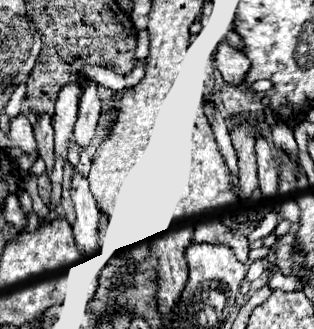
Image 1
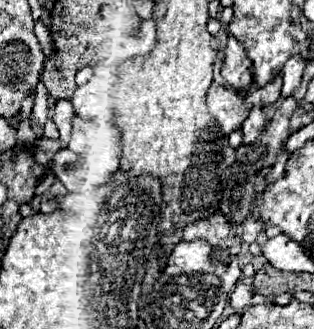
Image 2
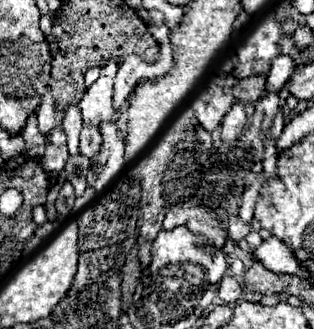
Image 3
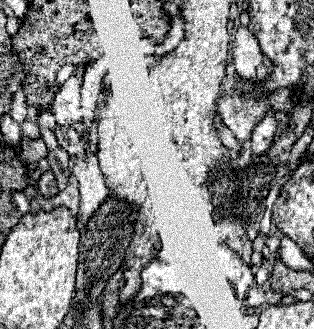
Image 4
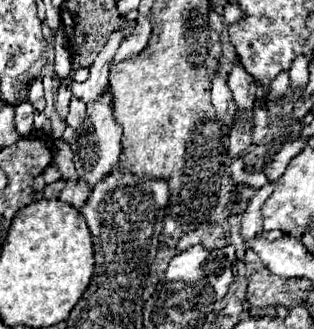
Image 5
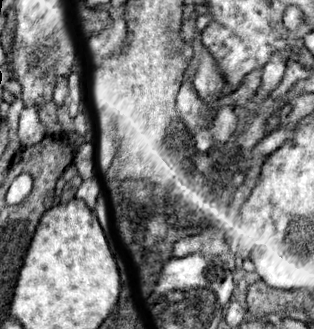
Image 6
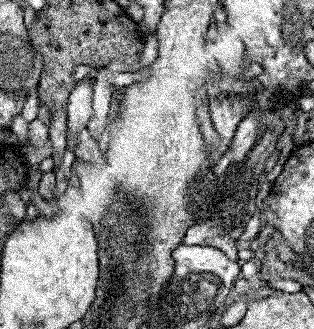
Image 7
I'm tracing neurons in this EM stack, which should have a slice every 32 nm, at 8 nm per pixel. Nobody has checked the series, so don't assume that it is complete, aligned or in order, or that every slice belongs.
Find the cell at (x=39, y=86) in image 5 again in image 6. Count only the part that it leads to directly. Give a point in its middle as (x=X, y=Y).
(x=61, y=93)

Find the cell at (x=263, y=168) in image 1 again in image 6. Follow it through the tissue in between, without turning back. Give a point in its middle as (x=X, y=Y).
(x=224, y=125)

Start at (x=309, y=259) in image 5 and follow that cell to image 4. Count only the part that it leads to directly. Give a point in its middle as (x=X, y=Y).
(x=295, y=258)

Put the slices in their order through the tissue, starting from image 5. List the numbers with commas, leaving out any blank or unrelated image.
5, 6, 2, 3, 4, 7, 1

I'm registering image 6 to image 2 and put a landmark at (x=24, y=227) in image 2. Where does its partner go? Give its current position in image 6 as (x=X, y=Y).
(x=46, y=219)

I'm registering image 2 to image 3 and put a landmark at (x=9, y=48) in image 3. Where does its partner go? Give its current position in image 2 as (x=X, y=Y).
(x=2, y=47)

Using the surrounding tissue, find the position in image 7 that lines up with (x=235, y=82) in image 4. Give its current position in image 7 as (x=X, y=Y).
(x=222, y=84)

